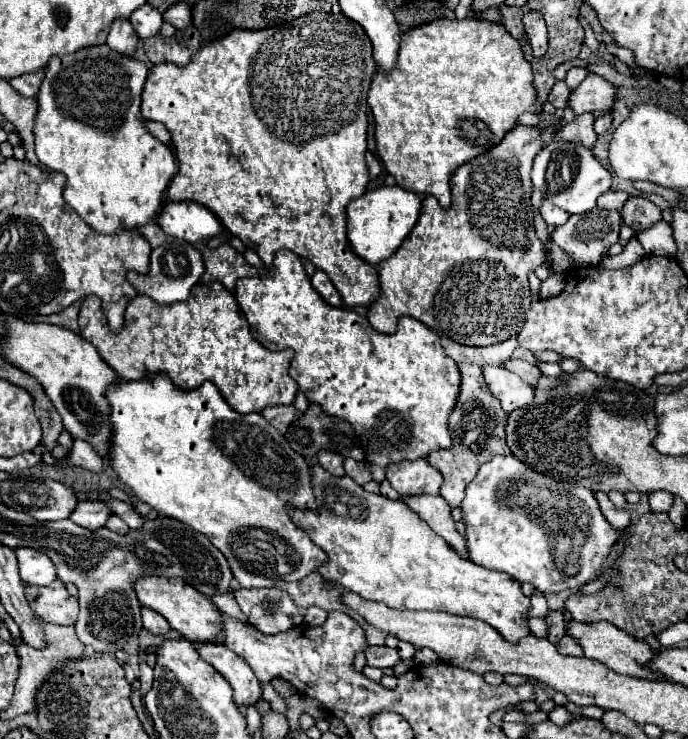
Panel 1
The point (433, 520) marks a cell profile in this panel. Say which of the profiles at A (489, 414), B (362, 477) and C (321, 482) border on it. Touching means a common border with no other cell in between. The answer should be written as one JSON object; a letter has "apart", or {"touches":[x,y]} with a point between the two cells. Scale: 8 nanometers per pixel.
{"A":{"touches":[445,501]},"B":"apart","C":{"touches":[433,529]}}

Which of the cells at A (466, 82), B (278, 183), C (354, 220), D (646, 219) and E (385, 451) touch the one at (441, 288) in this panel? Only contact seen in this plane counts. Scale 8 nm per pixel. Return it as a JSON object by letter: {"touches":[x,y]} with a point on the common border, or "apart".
{"A":{"touches":[459,168]},"B":{"touches":[379,286]},"C":{"touches":[407,234]},"D":"apart","E":{"touches":[398,324]}}

